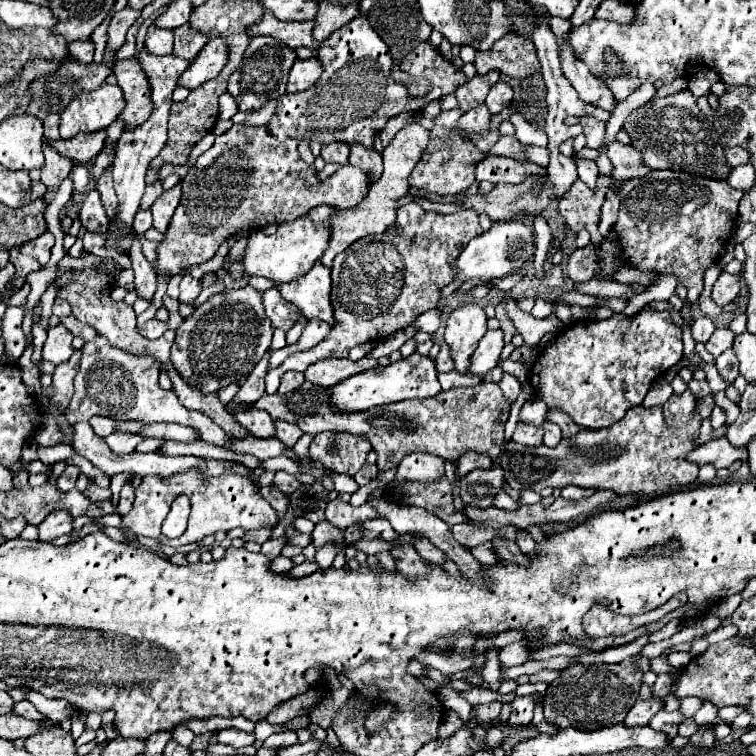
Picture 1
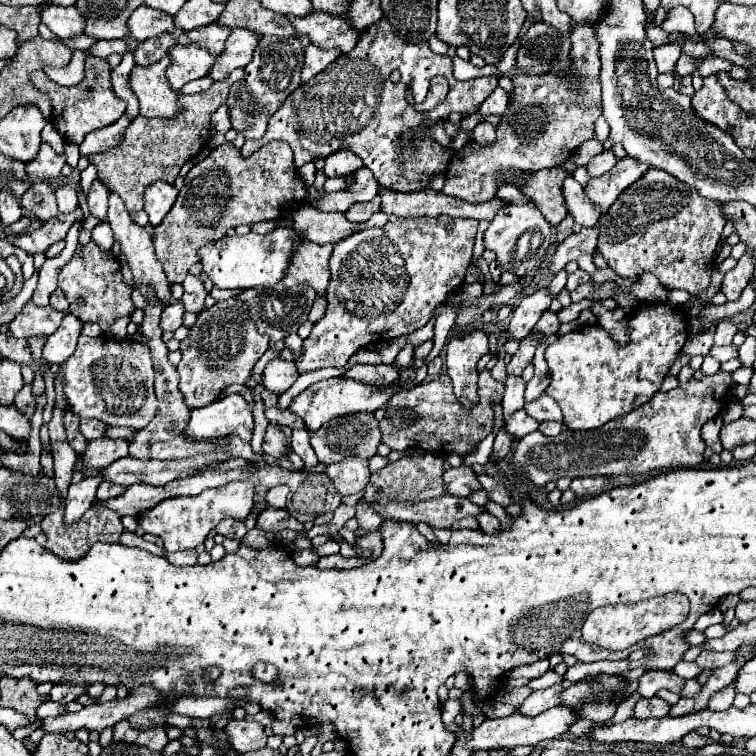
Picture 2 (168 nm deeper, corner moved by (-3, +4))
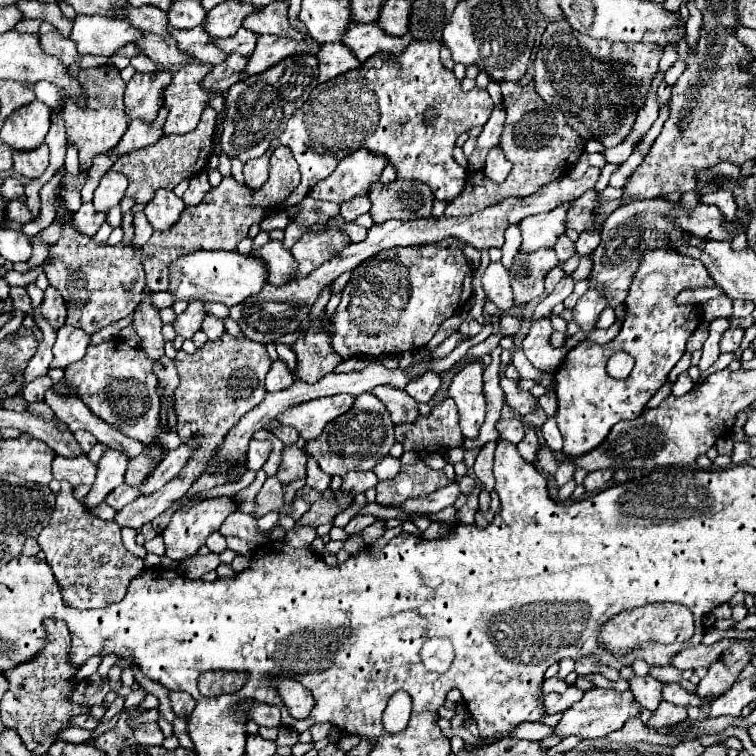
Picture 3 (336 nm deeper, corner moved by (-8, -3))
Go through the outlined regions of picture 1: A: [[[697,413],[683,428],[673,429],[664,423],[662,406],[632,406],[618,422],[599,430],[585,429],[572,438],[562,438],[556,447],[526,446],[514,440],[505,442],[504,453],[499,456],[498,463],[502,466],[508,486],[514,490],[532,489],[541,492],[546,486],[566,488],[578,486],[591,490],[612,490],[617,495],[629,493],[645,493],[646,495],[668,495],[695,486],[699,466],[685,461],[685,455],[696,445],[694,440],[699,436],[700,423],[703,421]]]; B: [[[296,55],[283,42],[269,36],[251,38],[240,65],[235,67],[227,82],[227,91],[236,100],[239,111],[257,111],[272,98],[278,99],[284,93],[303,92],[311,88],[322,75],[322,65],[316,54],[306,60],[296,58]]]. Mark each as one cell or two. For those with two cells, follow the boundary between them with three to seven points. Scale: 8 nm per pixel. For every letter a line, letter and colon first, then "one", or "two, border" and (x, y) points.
A: one
B: two, border (297, 58), (288, 72), (285, 85), (286, 92)

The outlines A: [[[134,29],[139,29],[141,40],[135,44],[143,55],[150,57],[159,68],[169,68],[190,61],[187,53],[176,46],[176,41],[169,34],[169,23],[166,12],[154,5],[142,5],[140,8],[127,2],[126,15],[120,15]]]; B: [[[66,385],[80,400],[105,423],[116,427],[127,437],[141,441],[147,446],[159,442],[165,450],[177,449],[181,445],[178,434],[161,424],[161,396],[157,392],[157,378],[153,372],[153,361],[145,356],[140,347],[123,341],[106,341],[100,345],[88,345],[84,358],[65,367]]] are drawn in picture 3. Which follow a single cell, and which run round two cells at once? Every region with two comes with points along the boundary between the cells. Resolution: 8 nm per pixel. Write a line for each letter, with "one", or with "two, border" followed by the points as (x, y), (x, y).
A: one
B: one

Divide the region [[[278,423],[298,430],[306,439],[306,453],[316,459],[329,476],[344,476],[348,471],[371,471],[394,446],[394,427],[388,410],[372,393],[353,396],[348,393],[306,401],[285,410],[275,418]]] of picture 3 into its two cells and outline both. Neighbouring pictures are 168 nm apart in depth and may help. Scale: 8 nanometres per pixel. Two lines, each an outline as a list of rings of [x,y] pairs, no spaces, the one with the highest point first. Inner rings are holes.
[[[372,393],[356,396],[353,407],[344,415],[329,421],[317,439],[307,441],[304,450],[316,459],[318,466],[329,476],[344,476],[348,471],[371,471],[394,446],[394,427],[388,410]]]
[[[348,393],[322,397],[295,405],[280,413],[275,419],[281,425],[296,428],[299,436],[310,441],[320,437],[329,421],[336,420],[352,409],[355,399],[356,396]]]

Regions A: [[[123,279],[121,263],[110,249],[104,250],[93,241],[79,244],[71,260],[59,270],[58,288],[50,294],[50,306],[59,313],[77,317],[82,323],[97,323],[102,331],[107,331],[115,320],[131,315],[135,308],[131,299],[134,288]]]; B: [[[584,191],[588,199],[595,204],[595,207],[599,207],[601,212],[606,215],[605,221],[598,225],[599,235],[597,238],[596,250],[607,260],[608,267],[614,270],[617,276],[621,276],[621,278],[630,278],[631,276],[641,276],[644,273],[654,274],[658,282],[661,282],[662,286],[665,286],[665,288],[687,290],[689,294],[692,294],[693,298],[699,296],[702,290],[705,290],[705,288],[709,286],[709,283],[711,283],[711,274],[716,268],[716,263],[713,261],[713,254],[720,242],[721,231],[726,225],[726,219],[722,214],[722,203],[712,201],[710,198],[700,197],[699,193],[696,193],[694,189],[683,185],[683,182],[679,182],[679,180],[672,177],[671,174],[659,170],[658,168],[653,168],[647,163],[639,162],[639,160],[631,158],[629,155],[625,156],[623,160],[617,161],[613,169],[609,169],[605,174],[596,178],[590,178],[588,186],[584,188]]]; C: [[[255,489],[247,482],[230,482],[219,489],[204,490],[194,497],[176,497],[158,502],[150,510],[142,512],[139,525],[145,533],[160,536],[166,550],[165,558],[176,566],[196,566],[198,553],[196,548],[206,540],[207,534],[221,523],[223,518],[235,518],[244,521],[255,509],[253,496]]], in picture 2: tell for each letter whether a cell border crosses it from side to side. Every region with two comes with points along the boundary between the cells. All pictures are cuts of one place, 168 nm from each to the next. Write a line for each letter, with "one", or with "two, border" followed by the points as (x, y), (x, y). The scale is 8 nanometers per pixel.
A: two, border (58, 286), (66, 298), (68, 312)
B: two, border (651, 166), (610, 204), (606, 213)
C: two, border (195, 549), (191, 548), (166, 553)

